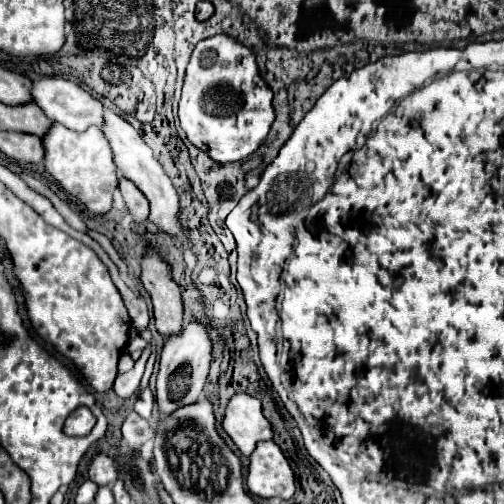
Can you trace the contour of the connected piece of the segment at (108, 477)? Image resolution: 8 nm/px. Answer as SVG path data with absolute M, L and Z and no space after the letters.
M96 453L88 465L88 477L96 485L112 485L118 477L118 469L112 457L104 453Z

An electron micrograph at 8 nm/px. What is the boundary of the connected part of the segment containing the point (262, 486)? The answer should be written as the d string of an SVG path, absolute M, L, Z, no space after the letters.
M274 441L258 443L250 457L246 485L252 495L264 499L290 499L294 495L294 471Z

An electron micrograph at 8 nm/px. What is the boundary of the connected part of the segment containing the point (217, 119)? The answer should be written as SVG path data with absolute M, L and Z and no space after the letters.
M230 35L202 39L188 63L180 99L180 127L192 145L218 163L250 157L274 123L272 89L260 75L256 55Z

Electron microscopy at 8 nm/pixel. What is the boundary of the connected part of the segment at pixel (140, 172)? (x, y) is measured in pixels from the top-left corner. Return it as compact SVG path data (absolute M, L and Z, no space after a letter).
M104 107L104 125L102 125L102 133L106 135L112 153L114 153L114 163L116 163L116 171L124 177L128 177L132 183L136 183L136 187L146 195L148 203L150 203L150 221L154 221L158 225L160 231L166 231L170 235L178 235L186 241L182 227L178 223L178 195L176 189L172 185L172 181L168 179L168 175L164 173L162 165L156 161L156 157L152 155L152 149L142 141L140 133L124 119L120 117L116 111Z

